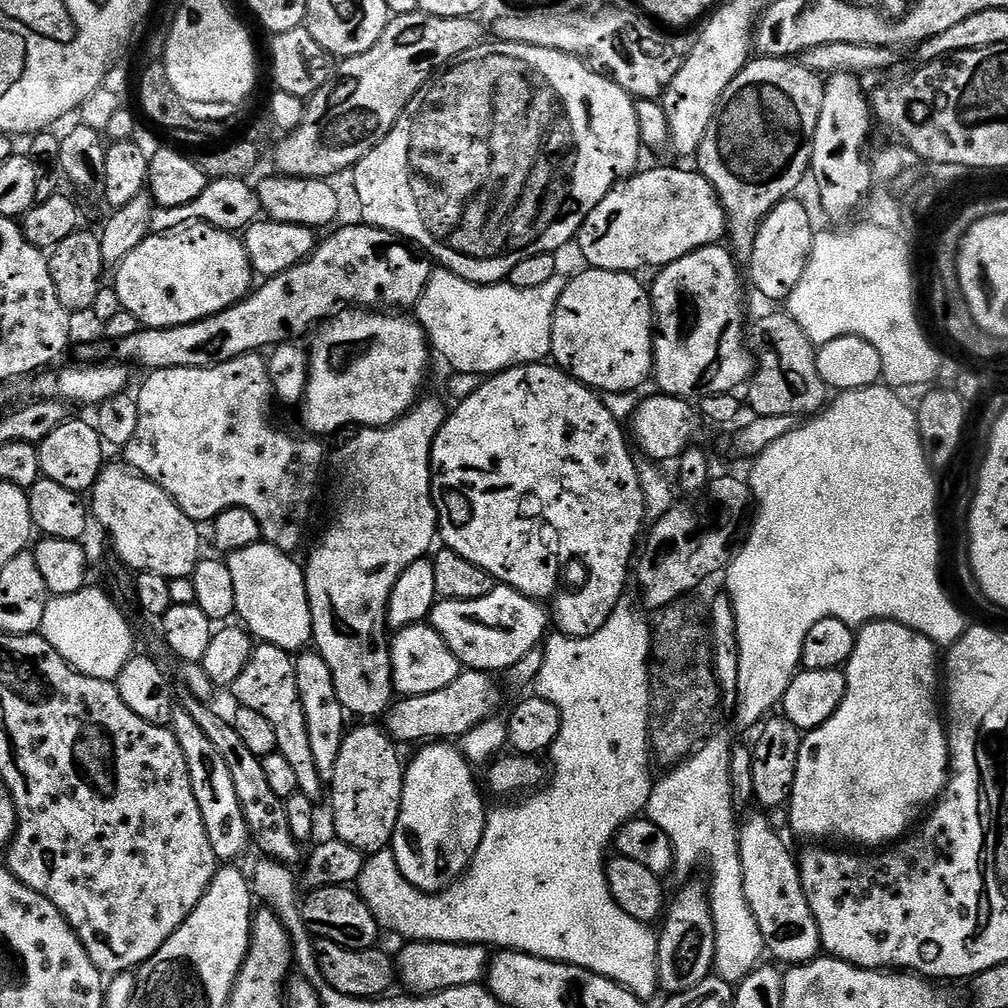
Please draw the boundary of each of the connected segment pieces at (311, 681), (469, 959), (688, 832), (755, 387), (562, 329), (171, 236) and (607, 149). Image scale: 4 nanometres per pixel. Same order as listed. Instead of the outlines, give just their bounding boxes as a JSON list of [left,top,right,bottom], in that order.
[[295,650,346,778],[394,940,490,996],[645,734,765,984],[746,310,830,418],[552,267,652,394],[114,222,254,328],[350,43,642,284]]

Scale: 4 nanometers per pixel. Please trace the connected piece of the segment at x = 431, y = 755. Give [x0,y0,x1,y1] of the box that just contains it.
[390,742,486,892]

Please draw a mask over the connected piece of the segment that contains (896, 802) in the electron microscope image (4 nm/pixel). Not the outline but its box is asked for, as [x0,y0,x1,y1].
[786,620,950,846]

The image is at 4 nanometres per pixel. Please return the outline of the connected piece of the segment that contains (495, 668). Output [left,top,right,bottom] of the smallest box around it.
[430,583,550,674]

